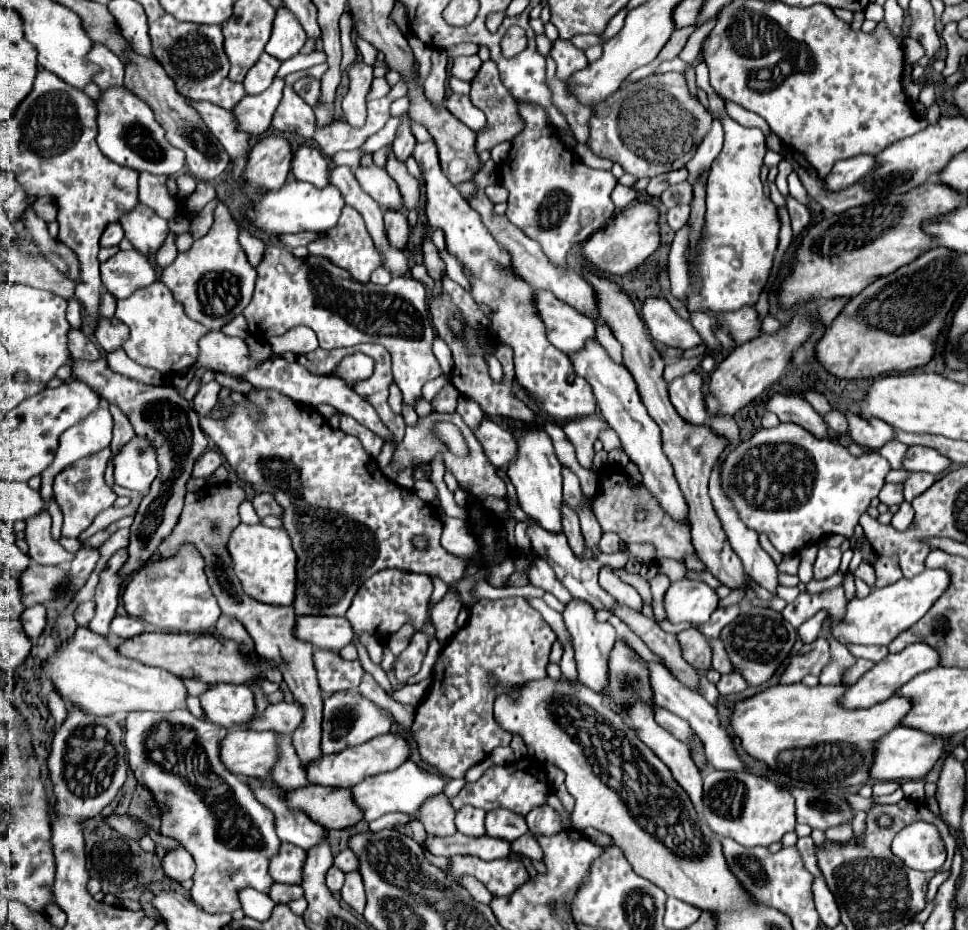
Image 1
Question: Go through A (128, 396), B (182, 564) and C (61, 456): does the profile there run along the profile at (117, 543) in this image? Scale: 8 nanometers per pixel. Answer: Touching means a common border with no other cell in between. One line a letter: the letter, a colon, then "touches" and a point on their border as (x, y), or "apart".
A: touches (129, 538)
B: apart
C: apart

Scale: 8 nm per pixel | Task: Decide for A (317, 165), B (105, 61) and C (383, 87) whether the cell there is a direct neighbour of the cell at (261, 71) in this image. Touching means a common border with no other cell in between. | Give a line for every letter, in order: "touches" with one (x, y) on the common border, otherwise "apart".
A: apart
B: apart
C: apart

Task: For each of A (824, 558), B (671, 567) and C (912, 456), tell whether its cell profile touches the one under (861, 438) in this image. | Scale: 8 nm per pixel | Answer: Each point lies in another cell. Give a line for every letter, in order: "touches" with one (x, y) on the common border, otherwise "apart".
A: apart
B: apart
C: apart

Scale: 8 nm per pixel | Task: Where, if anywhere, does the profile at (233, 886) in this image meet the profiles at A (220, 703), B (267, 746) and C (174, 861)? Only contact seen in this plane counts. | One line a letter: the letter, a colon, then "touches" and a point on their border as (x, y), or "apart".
A: touches (216, 723)
B: touches (223, 762)
C: touches (192, 858)

